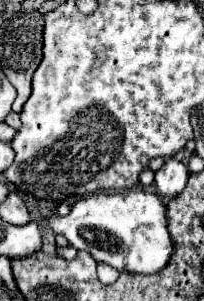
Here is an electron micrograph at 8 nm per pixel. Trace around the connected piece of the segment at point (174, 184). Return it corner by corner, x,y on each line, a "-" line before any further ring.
168,158
166,164
156,172
156,188
158,188
158,194
160,196
180,196
188,184
188,168
174,160
174,158

